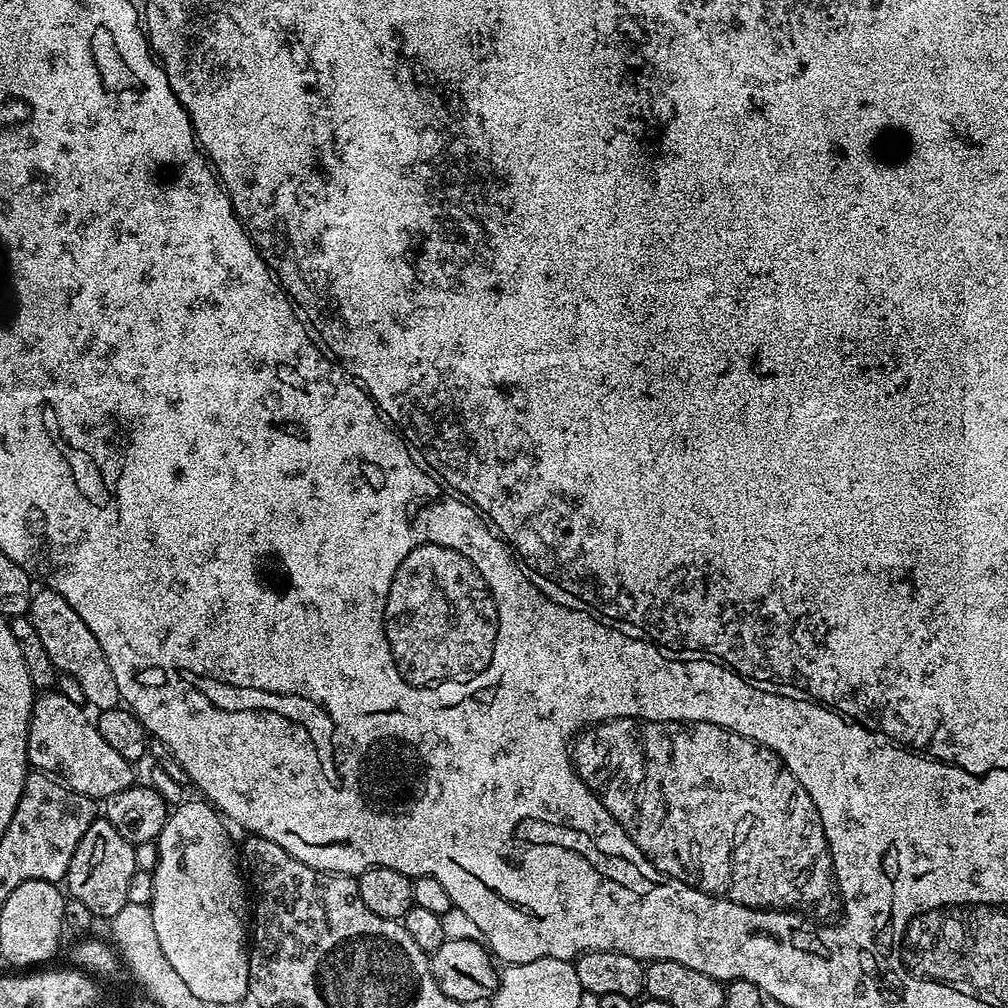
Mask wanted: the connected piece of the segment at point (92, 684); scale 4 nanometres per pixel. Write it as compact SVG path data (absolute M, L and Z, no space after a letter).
M46 587L33 591L27 617L38 632L43 646L46 646L46 653L57 673L80 683L82 694L86 694L86 705L101 710L115 708L121 703L118 682L114 682L114 670L110 670L110 662L106 654L102 654L102 646L98 646L98 638L90 634L90 626L86 626L82 618L78 618L74 606L70 606L70 602L62 598L62 594Z

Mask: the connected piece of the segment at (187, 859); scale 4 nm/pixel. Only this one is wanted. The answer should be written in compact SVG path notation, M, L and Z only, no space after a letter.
M195 798L188 800L171 809L168 821L164 823L164 829L156 837L156 849L158 850L158 866L151 873L154 882L154 894L152 895L151 910L154 918L154 934L158 934L158 946L162 946L162 954L166 954L166 962L174 966L174 971L186 986L190 986L190 994L198 998L204 1005L212 1004L236 1004L240 999L248 996L248 947L250 944L250 892L246 887L245 877L242 875L242 864L238 859L238 848L232 845L232 836L228 833L229 825L222 819L219 811L213 808L207 800Z

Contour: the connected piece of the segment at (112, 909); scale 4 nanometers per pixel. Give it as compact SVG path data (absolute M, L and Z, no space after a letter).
M97 818L82 834L82 842L74 850L74 858L70 858L70 870L66 877L66 892L71 899L82 902L93 917L111 918L128 905L126 890L130 886L130 878L136 871L134 845L122 838L118 830L105 818Z

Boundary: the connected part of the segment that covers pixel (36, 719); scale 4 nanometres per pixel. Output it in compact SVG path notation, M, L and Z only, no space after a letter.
M59 690L41 691L32 701L32 713L28 723L28 762L33 769L59 778L79 796L91 796L97 802L104 802L109 796L118 794L134 784L134 768L102 738L93 717L88 717L84 711L81 705L70 702L70 698L63 696Z

